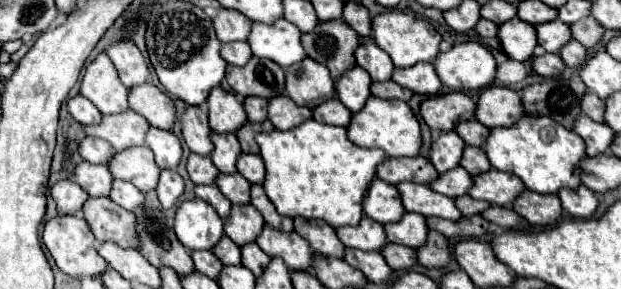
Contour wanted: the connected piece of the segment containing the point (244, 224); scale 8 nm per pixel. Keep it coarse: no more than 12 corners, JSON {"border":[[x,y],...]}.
{"border":[[233,206],[225,234],[245,246],[257,240],[265,226],[251,206]]}

